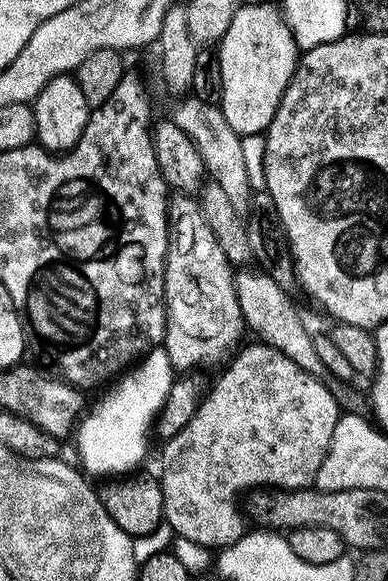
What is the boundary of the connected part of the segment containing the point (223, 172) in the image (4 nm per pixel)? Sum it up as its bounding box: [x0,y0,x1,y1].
[173,95,253,211]

